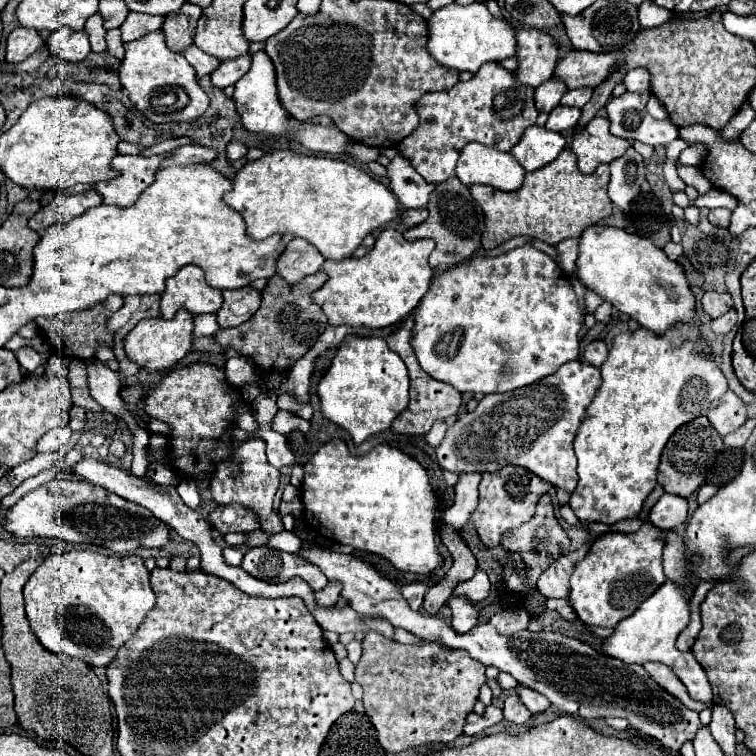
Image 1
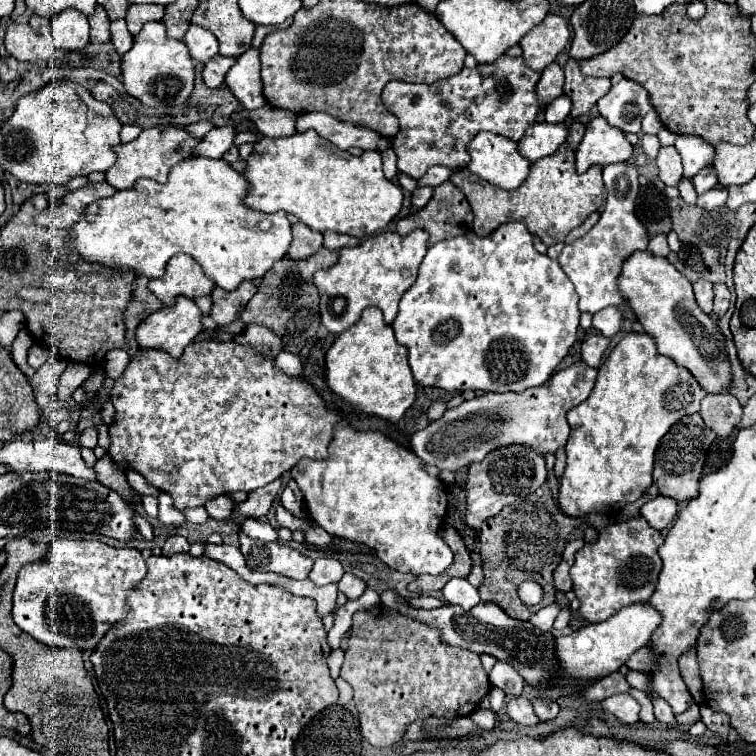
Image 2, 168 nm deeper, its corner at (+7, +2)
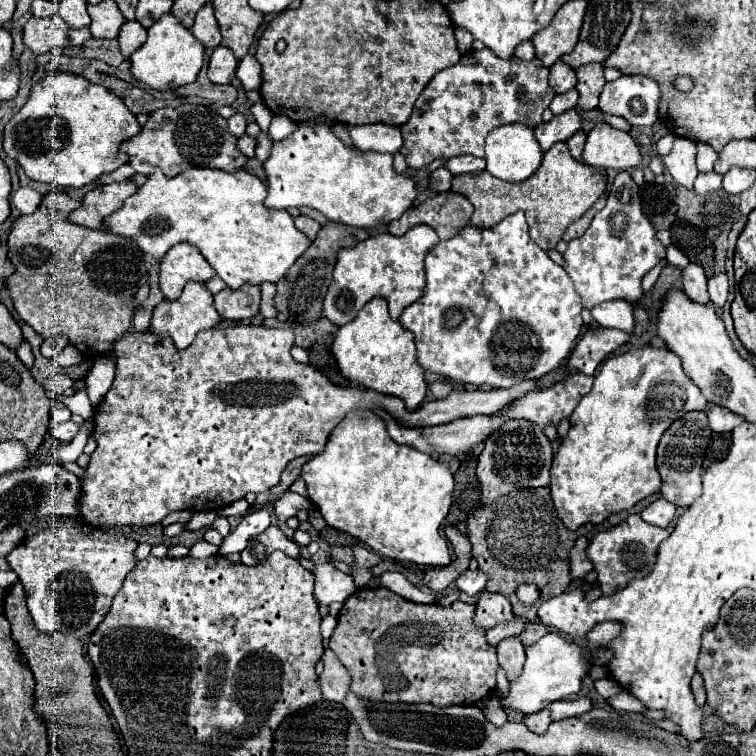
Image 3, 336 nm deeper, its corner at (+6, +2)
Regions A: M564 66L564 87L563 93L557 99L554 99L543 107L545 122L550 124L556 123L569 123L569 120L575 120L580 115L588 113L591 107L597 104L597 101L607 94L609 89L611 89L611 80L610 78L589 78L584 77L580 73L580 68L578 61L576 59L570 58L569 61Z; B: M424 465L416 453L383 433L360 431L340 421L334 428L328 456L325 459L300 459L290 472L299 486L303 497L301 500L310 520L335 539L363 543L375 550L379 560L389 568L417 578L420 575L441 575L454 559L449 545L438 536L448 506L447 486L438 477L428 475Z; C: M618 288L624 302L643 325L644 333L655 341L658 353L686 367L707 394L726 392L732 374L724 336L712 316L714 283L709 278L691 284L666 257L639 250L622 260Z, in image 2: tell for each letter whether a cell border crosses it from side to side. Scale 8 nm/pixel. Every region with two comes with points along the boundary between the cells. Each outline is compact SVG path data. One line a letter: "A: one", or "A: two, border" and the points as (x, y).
A: two, border (561, 94), (564, 94), (571, 103), (569, 112), (571, 118)
B: one
C: two, border (692, 284), (691, 287), (696, 303), (705, 313), (711, 315)

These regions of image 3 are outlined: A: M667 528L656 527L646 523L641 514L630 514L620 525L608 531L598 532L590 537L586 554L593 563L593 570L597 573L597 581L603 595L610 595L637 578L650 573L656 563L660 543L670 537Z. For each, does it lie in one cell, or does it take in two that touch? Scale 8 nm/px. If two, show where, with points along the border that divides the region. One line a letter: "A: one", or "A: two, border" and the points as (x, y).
A: one

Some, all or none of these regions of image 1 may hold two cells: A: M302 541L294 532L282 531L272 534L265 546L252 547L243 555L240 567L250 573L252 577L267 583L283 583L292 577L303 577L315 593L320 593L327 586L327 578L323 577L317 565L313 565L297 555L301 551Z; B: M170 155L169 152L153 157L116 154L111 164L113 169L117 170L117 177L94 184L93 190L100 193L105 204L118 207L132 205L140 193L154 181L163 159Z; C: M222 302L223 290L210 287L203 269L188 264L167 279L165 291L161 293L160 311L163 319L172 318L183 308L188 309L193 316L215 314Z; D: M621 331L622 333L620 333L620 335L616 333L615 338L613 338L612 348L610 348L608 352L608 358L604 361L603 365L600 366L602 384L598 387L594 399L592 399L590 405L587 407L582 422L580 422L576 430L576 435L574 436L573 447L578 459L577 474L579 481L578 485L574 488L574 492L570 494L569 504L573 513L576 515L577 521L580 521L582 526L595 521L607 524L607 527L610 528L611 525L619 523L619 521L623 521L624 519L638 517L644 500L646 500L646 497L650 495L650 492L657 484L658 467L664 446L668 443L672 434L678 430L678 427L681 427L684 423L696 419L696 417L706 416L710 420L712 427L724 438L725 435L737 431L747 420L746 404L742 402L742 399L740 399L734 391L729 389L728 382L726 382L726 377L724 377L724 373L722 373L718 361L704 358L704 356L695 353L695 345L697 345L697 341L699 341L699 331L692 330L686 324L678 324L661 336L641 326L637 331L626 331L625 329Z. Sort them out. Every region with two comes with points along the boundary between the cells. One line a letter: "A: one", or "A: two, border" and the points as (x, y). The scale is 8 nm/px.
A: two, border (265, 545), (281, 549), (296, 554)
B: one
C: one
D: two, border (728, 390), (707, 407), (705, 415)

